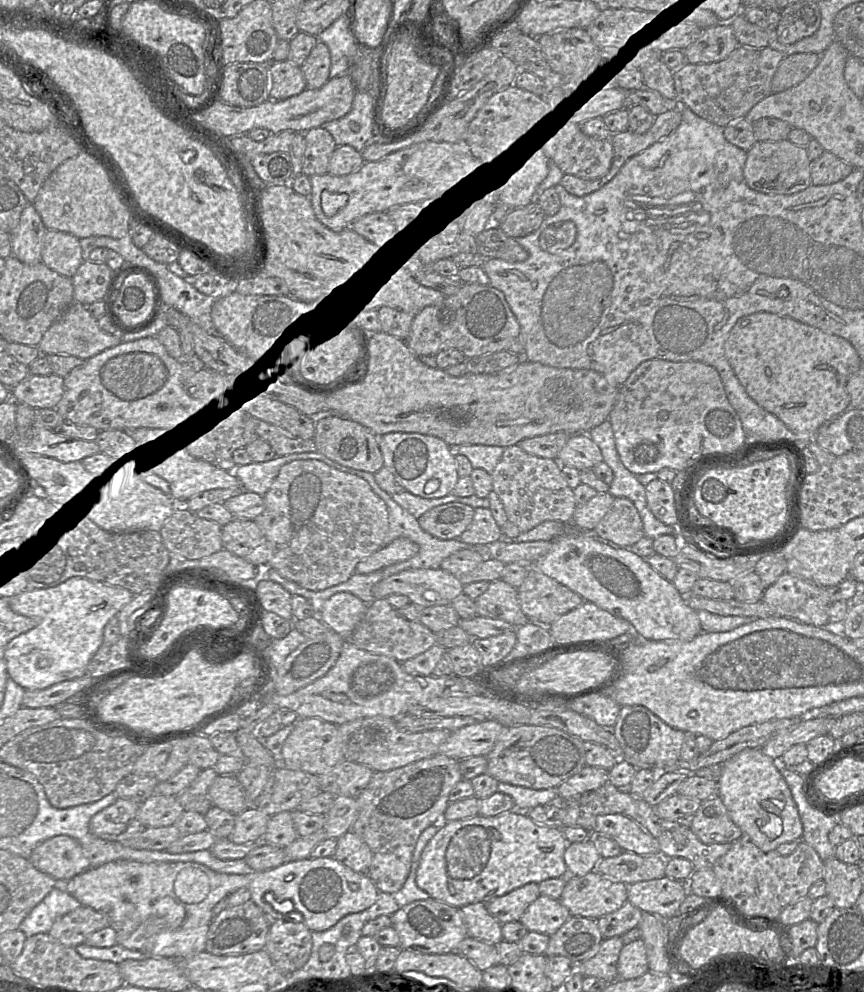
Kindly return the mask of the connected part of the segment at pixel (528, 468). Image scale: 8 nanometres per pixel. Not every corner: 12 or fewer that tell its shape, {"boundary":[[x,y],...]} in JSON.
{"boundary":[[504,448],[491,477],[521,532],[570,524],[577,502],[558,460]]}

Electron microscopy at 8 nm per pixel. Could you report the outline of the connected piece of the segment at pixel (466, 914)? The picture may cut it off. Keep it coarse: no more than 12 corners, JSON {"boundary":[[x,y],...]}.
{"boundary":[[486,903],[459,909],[469,937],[493,945],[502,924]]}

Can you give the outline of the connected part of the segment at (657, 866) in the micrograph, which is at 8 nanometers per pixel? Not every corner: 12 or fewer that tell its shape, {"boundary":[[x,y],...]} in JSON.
{"boundary":[[623,852],[596,871],[630,885],[665,876],[659,854]]}

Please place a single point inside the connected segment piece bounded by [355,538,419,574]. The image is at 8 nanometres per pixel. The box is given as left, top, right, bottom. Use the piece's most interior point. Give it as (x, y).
(401, 549)

